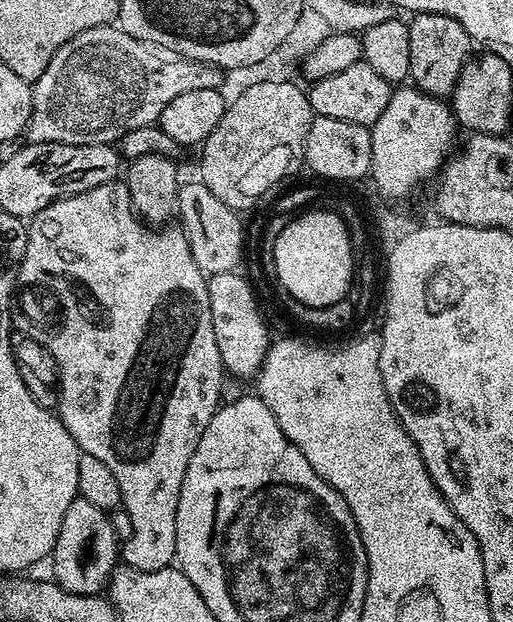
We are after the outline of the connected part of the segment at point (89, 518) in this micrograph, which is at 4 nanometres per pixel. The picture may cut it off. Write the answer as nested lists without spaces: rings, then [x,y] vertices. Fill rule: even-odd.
[[[71,499],[60,522],[52,553],[53,560],[52,579],[64,590],[68,590],[68,594],[99,595],[109,585],[110,577],[114,575],[120,560],[120,541],[112,530],[108,513],[100,510],[100,506],[92,506],[92,502],[87,500]]]

